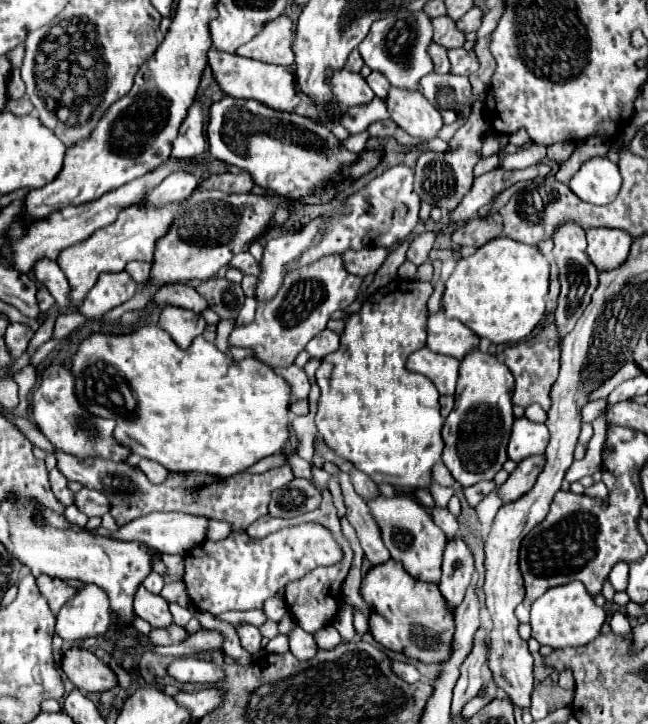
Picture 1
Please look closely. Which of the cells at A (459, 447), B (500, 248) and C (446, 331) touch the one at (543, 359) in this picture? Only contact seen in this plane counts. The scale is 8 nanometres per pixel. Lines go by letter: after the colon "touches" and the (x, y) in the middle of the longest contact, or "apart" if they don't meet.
A: touches (513, 380)
B: touches (517, 341)
C: apart

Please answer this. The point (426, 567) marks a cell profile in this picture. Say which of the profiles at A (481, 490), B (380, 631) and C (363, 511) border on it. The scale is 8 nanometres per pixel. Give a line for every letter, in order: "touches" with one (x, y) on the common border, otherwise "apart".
A: apart
B: touches (410, 574)
C: touches (380, 530)

